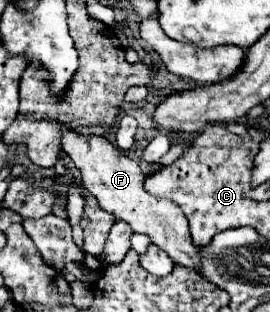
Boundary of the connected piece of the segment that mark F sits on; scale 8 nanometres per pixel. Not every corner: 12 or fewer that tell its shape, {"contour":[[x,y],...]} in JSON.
{"contour":[[102,136],[62,150],[102,210],[198,268],[182,210],[144,190],[138,162]]}

